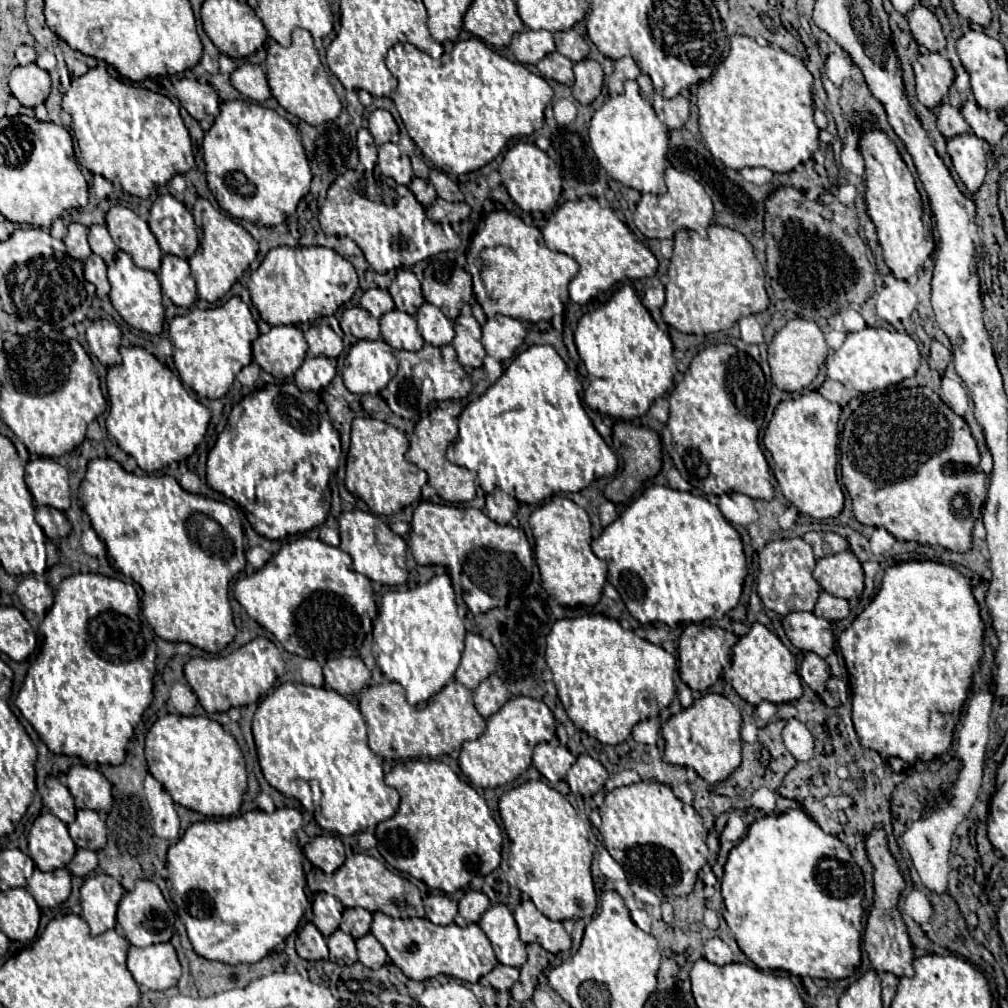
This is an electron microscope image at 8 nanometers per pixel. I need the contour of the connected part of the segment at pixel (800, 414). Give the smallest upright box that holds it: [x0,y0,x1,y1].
[764,392,844,518]

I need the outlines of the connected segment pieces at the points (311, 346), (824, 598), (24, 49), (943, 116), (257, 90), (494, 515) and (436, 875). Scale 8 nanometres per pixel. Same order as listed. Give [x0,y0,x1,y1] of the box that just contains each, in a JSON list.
[[306,324,344,358],[814,590,850,620],[16,46,37,66],[936,100,972,138],[232,64,270,102],[486,488,519,524],[376,760,502,894]]

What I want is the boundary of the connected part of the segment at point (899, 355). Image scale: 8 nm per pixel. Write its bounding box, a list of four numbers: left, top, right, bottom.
[826,328,920,392]

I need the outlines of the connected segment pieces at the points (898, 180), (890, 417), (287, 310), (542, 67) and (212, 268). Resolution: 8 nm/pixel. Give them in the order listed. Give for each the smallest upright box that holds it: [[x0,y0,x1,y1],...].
[[860,118,934,280],[840,388,986,552],[248,246,358,326],[538,52,574,86],[188,198,258,302]]

